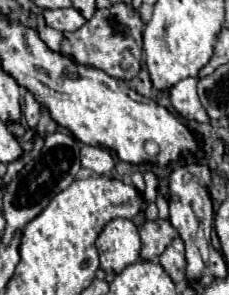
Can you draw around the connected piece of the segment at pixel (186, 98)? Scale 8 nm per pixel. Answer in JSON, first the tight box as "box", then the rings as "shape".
{"box":[170,78,210,122],"shape":[[[184,78],[182,82],[174,84],[170,88],[170,100],[182,118],[196,122],[210,122],[204,106],[198,100],[197,81],[198,78]]]}

